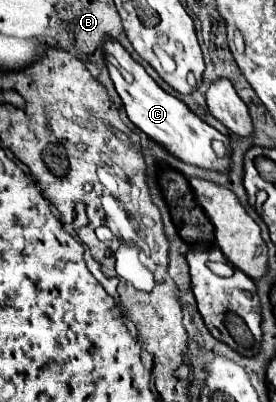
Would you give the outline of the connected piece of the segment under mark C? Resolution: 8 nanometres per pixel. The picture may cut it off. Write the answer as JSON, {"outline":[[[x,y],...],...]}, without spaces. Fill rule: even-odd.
{"outline":[[[107,38],[103,42],[103,48],[109,56],[105,56],[107,68],[109,68],[109,76],[117,88],[117,94],[121,96],[123,104],[125,104],[125,112],[129,116],[129,120],[143,130],[149,138],[153,138],[155,142],[159,142],[161,146],[165,146],[171,154],[175,154],[177,158],[181,158],[187,164],[195,164],[201,168],[213,168],[213,170],[225,170],[227,160],[219,158],[215,154],[215,150],[211,148],[213,140],[221,140],[221,142],[229,142],[229,138],[225,138],[221,132],[217,132],[215,128],[211,128],[207,122],[203,122],[201,118],[197,118],[185,102],[181,102],[179,98],[175,98],[173,94],[165,92],[149,74],[147,70],[135,62],[131,58],[131,54],[119,46],[117,40]]]}

